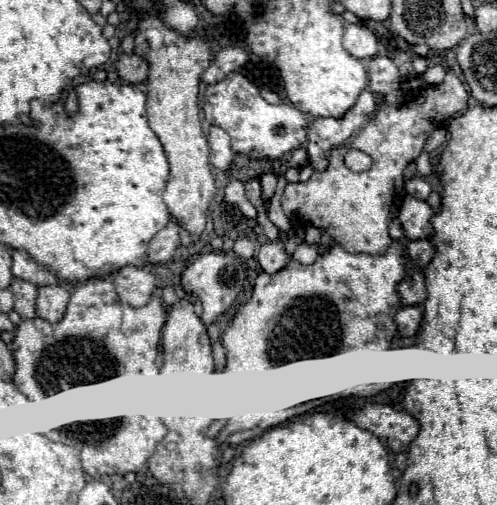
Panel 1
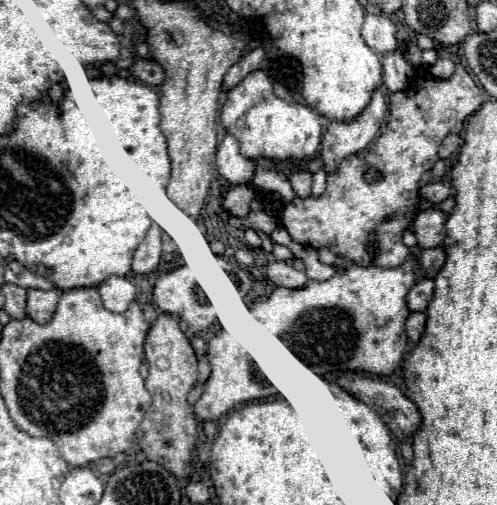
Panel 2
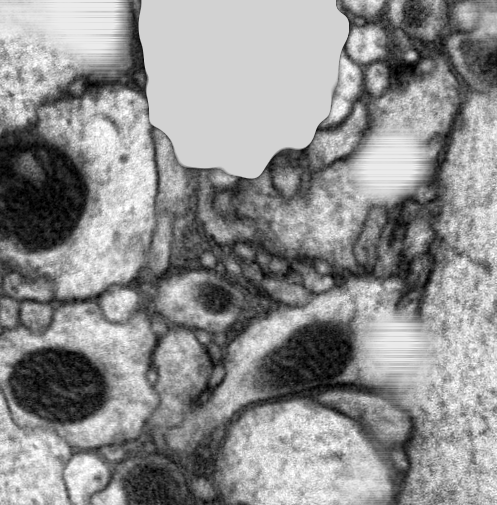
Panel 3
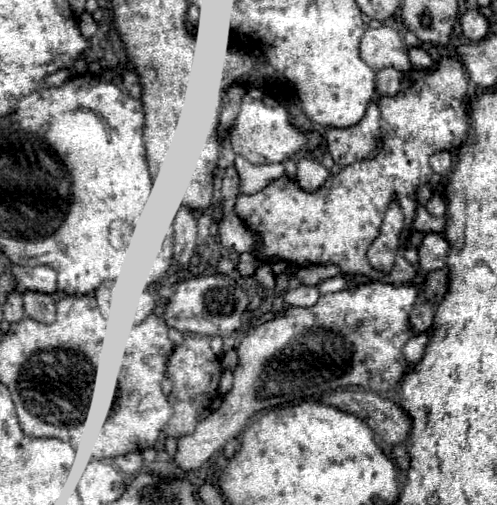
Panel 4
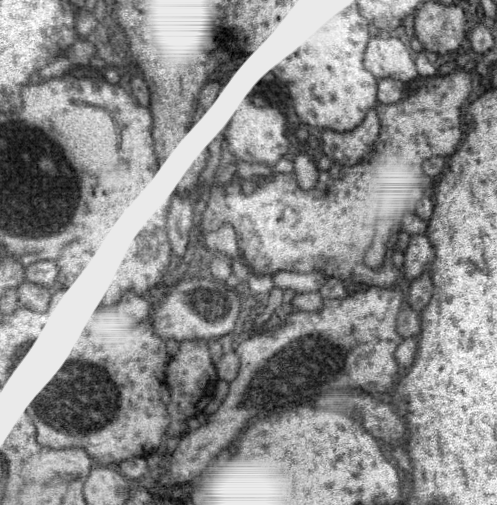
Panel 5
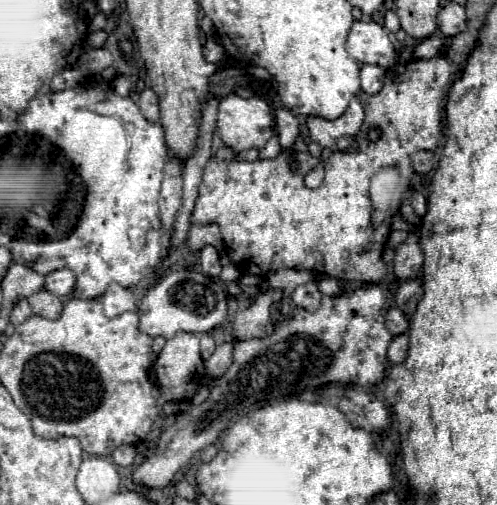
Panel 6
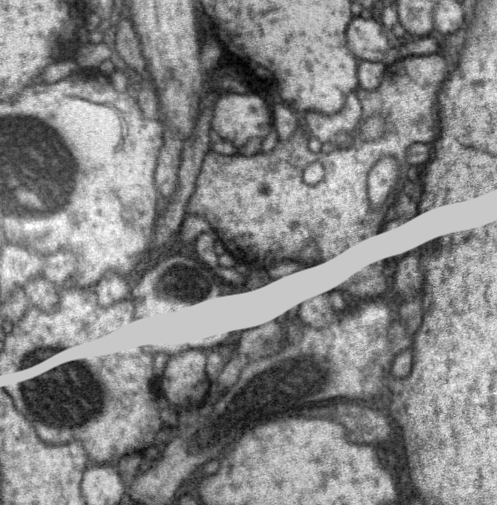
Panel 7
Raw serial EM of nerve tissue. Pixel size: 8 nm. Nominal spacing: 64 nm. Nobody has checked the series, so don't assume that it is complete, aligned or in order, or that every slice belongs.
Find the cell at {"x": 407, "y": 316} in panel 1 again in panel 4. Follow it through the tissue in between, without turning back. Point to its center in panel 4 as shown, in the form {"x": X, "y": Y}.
{"x": 413, "y": 351}

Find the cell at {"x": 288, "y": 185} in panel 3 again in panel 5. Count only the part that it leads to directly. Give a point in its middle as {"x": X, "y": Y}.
{"x": 307, "y": 174}

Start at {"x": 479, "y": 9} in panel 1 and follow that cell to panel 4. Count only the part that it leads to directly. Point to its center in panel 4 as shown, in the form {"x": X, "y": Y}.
{"x": 475, "y": 26}

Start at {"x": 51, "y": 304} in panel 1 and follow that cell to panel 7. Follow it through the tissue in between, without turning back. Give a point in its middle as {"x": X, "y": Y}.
{"x": 44, "y": 294}

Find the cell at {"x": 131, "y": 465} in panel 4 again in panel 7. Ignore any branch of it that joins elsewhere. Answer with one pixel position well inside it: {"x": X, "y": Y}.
{"x": 131, "y": 463}

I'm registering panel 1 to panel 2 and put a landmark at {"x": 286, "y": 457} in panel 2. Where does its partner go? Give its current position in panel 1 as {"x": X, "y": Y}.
{"x": 312, "y": 471}

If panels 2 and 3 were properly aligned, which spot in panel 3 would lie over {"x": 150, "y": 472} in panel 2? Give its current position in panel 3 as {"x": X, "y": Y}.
{"x": 159, "y": 463}

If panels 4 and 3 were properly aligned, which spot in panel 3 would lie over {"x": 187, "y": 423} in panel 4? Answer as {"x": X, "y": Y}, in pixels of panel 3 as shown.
{"x": 174, "y": 414}

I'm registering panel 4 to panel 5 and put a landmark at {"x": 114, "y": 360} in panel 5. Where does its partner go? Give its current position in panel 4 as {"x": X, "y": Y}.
{"x": 94, "y": 347}

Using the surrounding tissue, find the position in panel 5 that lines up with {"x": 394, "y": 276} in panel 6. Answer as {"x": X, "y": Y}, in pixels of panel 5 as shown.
{"x": 401, "y": 281}

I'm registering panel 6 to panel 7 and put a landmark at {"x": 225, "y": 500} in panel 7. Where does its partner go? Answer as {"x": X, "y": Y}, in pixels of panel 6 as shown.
{"x": 220, "y": 486}

